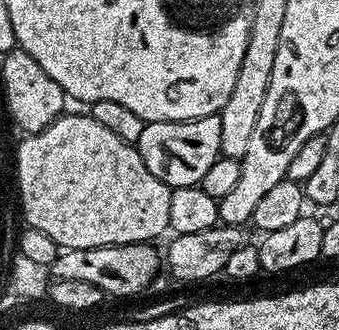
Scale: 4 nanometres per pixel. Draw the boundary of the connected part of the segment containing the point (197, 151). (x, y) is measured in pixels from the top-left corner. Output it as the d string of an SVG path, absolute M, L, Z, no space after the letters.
M214 113L192 121L146 122L137 148L145 167L168 189L200 184L205 179L205 171L209 171L221 155L221 119Z

